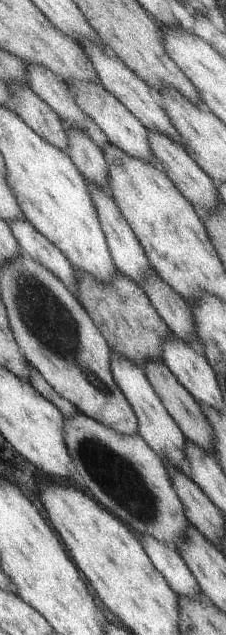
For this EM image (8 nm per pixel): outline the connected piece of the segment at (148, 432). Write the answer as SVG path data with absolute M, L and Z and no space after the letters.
M111 352L110 367L114 381L122 391L126 401L132 407L138 422L137 434L144 439L152 451L156 452L166 464L170 464L188 474L187 457L185 454L186 439L177 423L170 417L160 401L154 388L150 385L144 370L131 359L126 359L119 353Z

